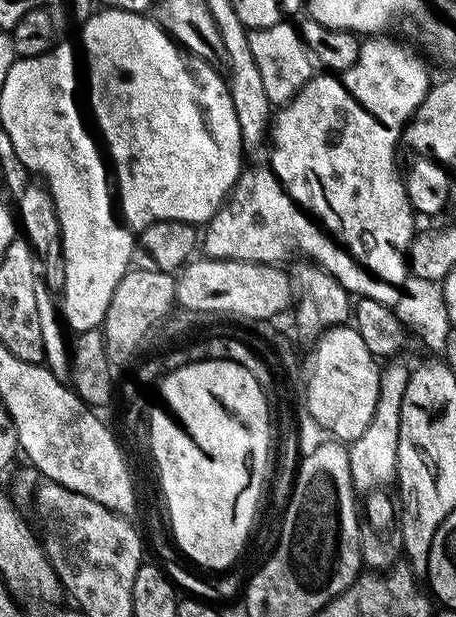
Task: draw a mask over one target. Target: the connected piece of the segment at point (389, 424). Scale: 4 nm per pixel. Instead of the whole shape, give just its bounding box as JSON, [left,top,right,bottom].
[348,358,410,493]

